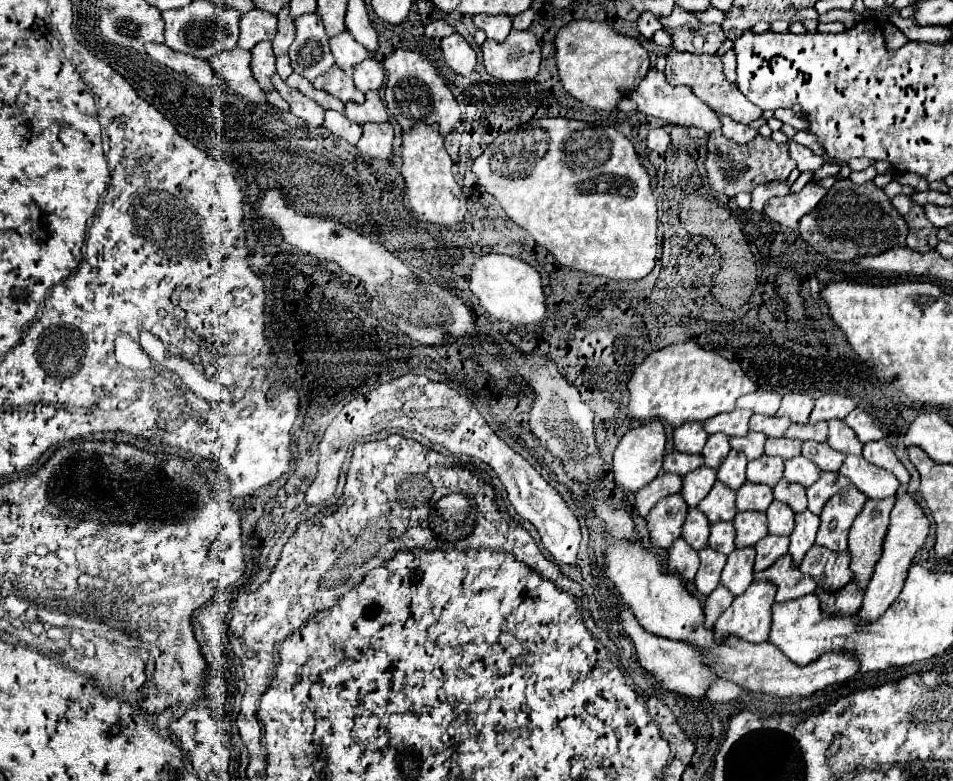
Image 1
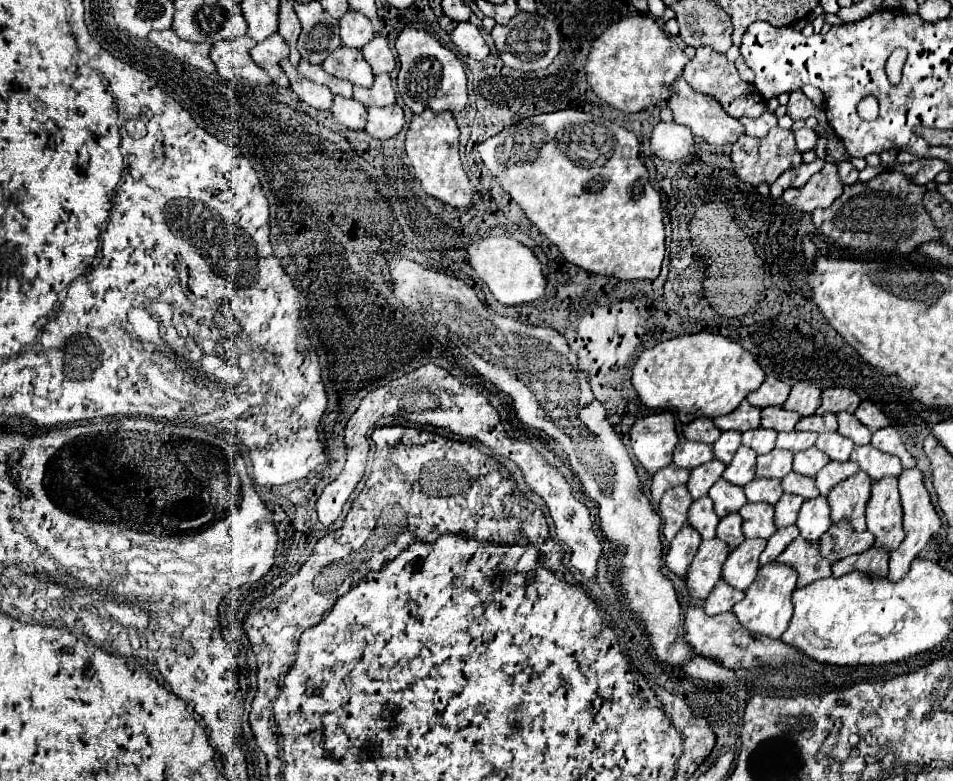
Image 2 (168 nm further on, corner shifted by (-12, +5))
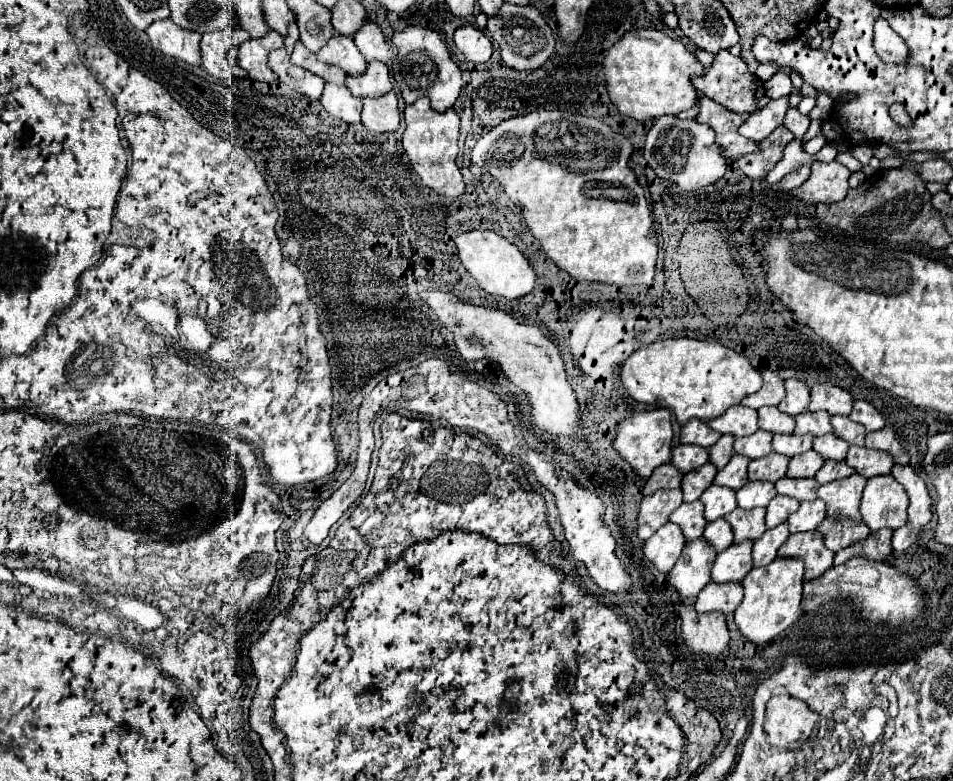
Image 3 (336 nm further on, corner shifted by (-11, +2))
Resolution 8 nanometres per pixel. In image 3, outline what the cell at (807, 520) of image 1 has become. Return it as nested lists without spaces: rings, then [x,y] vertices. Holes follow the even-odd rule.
[[[817,498],[813,502],[801,502],[799,510],[787,518],[787,526],[789,532],[795,534],[795,532],[815,530],[823,520],[825,520],[825,502]]]

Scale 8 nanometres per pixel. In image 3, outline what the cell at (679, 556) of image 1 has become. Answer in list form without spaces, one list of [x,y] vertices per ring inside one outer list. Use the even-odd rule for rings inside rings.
[[[667,522],[653,536],[645,540],[643,552],[659,572],[669,572],[677,562],[677,558],[681,556],[683,546],[685,546],[685,536],[681,534],[681,528]]]

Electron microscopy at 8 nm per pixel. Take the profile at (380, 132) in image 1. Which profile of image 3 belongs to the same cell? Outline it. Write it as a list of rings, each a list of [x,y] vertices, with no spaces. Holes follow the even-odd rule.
[[[391,90],[381,98],[363,98],[363,112],[361,122],[373,132],[385,132],[389,128],[399,128],[399,110],[397,110],[397,96]]]

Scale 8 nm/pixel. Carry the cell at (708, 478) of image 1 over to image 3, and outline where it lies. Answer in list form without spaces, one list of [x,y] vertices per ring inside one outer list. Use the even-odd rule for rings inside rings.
[[[707,462],[705,466],[697,468],[697,470],[691,470],[689,474],[683,476],[683,502],[695,502],[699,500],[699,496],[713,484],[713,478],[717,474],[717,468]]]

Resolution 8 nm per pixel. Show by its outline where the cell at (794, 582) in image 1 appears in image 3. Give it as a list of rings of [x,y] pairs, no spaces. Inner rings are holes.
[[[817,530],[791,534],[791,538],[779,548],[781,558],[801,558],[805,562],[805,580],[821,576],[833,566],[833,552],[823,544]]]

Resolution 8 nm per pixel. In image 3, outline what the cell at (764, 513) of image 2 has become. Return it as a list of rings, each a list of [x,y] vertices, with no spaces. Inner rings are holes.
[[[735,508],[731,514],[725,516],[725,520],[731,524],[735,542],[757,540],[765,532],[765,508]]]

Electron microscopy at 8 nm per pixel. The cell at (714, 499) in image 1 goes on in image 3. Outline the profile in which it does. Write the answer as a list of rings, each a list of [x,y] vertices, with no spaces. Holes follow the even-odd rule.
[[[709,486],[703,496],[701,496],[701,502],[705,506],[705,518],[711,522],[711,520],[717,520],[717,518],[723,518],[725,514],[733,512],[737,508],[737,500],[735,500],[735,492],[731,488],[723,488],[723,486]]]

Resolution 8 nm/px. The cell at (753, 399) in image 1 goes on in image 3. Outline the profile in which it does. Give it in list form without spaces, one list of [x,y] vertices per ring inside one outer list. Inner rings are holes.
[[[763,370],[761,372],[761,378],[763,378],[763,386],[759,392],[747,396],[741,400],[743,406],[749,406],[749,408],[755,408],[759,410],[761,406],[777,406],[783,398],[785,398],[785,388],[783,388],[783,380],[771,372],[771,370]]]

